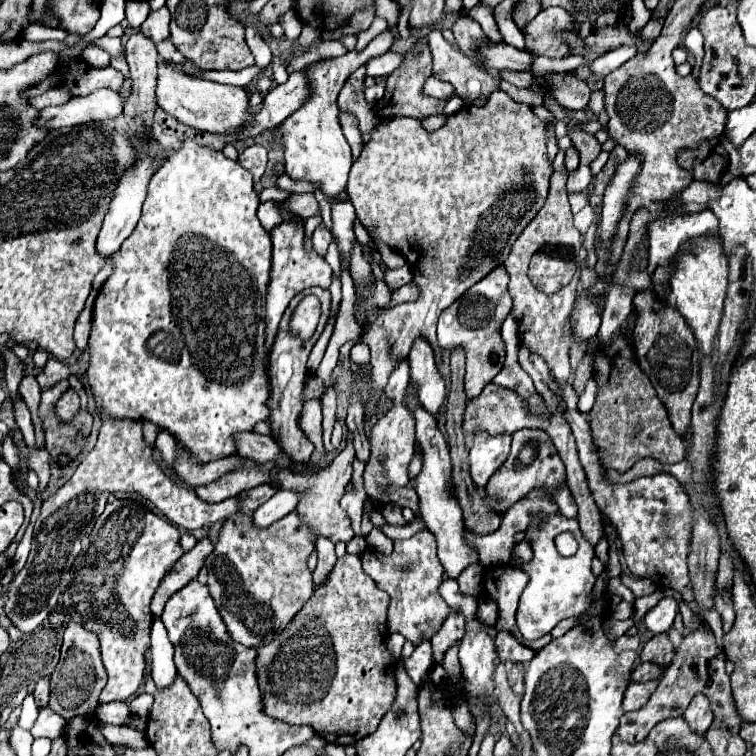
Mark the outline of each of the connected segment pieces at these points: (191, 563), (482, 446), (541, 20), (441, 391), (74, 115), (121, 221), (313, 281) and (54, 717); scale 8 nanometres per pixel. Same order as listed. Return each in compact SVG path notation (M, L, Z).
M204 536L190 552L186 552L186 554L172 566L172 570L164 576L160 588L156 590L152 598L150 609L153 616L160 617L166 600L168 600L174 592L178 592L180 588L184 588L190 580L194 580L194 578L198 576L198 570L202 568L206 556L208 556L212 550L214 550L214 542L210 540L210 536Z
M472 434L470 446L470 474L476 486L486 486L490 476L504 464L510 450L510 436L500 434L492 438L490 434Z
M546 8L542 10L526 28L526 50L534 56L550 56L550 58L564 58L570 56L564 40L554 36L554 32L570 30L578 32L578 24L572 22L574 18L564 8Z
M416 340L410 354L410 386L416 390L420 404L438 420L446 404L446 384L434 364L432 348L426 340Z
M106 88L106 90L96 90L88 96L74 96L70 102L62 106L44 108L38 122L54 130L84 122L114 120L120 114L122 114L122 94Z
M140 144L136 148L136 152L138 152L138 162L136 162L136 166L132 170L128 170L128 174L124 174L120 178L120 184L116 188L116 194L114 194L114 198L110 202L108 214L104 218L102 230L100 230L98 240L96 240L96 250L104 258L110 258L122 246L122 242L128 238L128 234L134 230L134 226L136 226L136 222L140 218L140 208L142 208L144 198L146 198L146 186L148 186L148 180L152 176L150 166L158 156L158 146L156 144L144 144L144 146Z
M280 202L280 208L286 210L292 218L288 222L278 224L272 232L272 270L270 270L270 284L268 284L268 298L266 298L266 326L268 326L268 336L266 336L266 346L268 350L272 348L274 336L276 336L276 328L278 322L286 310L286 306L290 304L290 300L302 292L304 288L310 286L320 286L320 288L330 288L332 284L332 268L328 266L328 262L324 262L324 258L312 254L306 254L302 248L302 238L304 238L304 218L292 214L288 210L286 202Z
M42 708L40 714L38 714L38 720L36 720L34 728L32 728L32 736L34 739L46 737L54 740L56 736L64 734L64 728L66 728L64 718L60 718L58 714L54 714L48 708Z

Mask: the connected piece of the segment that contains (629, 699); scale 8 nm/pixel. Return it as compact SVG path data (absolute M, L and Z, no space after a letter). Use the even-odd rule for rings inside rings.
M648 680L648 682L632 682L626 692L624 692L624 710L638 710L648 702L652 692L656 690L658 680Z

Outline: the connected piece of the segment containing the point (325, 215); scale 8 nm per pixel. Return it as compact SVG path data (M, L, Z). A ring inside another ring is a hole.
M315 190L314 195L318 200L321 208L321 217L326 227L331 231L332 230L332 219L331 219L331 208L330 203L326 200L325 196L320 192L320 190Z

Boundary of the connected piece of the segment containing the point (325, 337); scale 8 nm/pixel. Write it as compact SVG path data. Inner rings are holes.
M336 314L328 318L328 324L326 324L322 336L318 338L318 342L314 344L314 348L312 348L312 352L310 352L310 358L308 358L308 370L310 370L310 374L314 374L314 370L318 368L320 360L322 360L322 356L324 356L326 344L328 344L328 340L330 340L330 336L332 336L332 330L334 330L334 322L336 322Z

